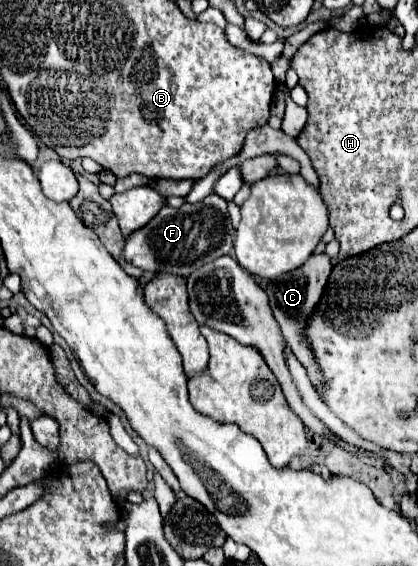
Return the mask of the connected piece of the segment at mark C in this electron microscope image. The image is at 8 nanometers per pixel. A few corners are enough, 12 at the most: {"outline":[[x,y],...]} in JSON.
{"outline":[[312,254],[266,288],[284,340],[312,384],[320,372],[304,344],[332,262]]}

